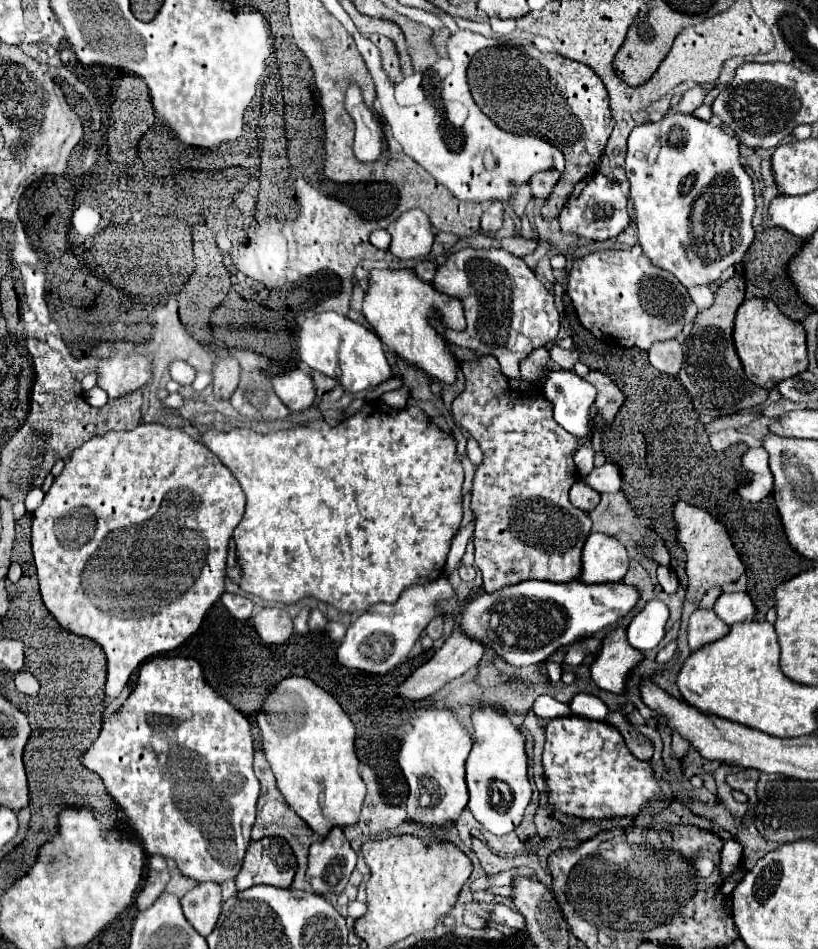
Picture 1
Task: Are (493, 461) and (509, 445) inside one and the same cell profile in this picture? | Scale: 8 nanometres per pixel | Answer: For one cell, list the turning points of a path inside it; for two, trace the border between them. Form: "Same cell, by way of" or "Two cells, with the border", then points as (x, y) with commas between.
Same cell, by way of (502, 453)

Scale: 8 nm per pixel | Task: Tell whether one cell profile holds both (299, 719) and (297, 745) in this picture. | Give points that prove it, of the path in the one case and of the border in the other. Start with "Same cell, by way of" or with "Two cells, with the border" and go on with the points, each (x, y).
Same cell, by way of (294, 732)

